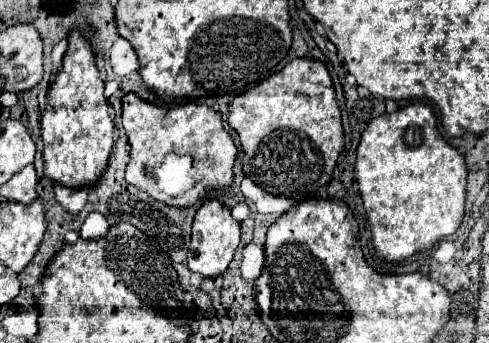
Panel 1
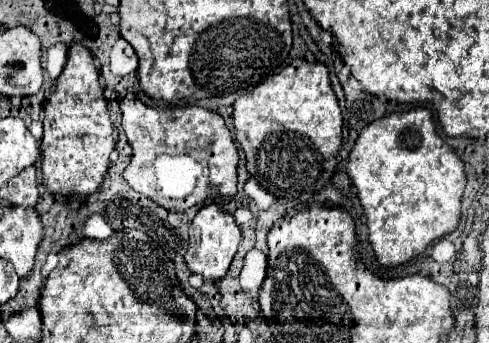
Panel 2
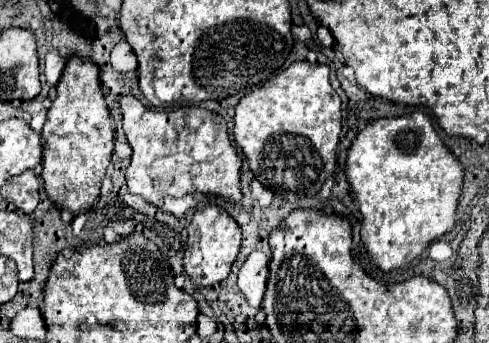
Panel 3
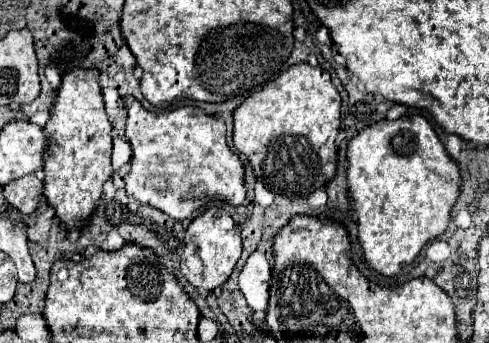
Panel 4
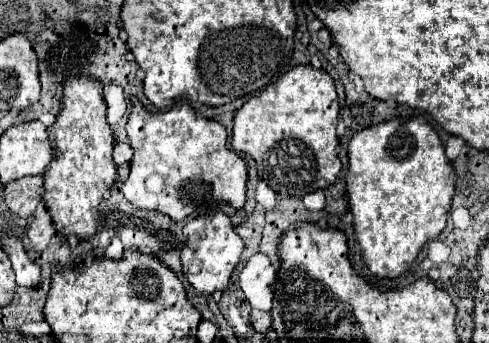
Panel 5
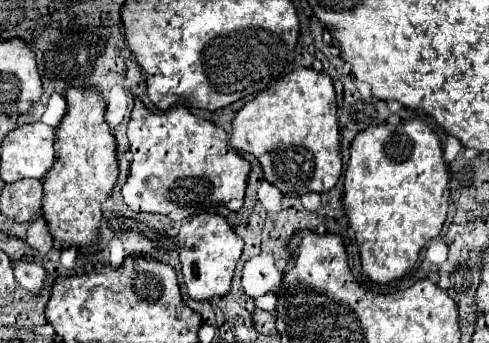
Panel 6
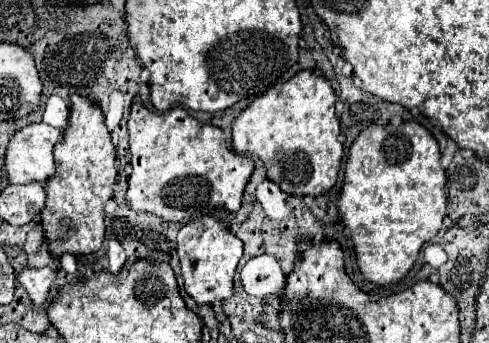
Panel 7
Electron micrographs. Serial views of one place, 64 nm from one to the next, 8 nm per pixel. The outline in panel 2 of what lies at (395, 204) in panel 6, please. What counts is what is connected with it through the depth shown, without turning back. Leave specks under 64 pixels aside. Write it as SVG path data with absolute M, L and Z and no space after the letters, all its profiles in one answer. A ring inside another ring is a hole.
M416 106L402 114L388 114L364 126L350 152L348 176L358 188L358 198L370 230L370 244L382 266L400 266L412 260L414 256L422 254L428 244L452 234L460 224L462 194L466 186L464 162L436 134L432 112L424 106Z

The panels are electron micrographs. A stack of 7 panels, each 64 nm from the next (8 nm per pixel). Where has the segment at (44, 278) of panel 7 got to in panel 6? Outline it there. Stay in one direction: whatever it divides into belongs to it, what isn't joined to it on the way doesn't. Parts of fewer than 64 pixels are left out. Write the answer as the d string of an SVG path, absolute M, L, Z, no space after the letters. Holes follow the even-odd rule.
M14 260L14 270L18 272L18 284L34 294L38 294L42 290L44 284L44 276L46 270L36 264L36 262L28 262L28 260Z

